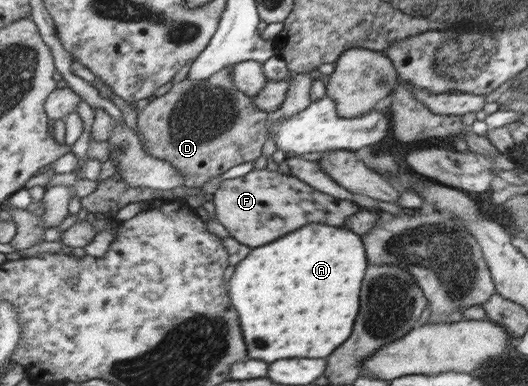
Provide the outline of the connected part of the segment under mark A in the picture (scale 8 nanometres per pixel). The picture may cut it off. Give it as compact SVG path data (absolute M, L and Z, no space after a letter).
M309 223L272 242L251 249L248 256L236 264L232 278L228 282L228 298L232 298L232 306L236 306L236 314L240 314L240 326L244 326L244 342L248 342L248 358L260 358L264 362L274 362L276 358L326 358L336 346L340 346L350 336L352 322L358 314L358 306L360 306L358 292L360 292L362 276L366 272L364 250L365 248L360 244L360 236L355 232L318 223Z

